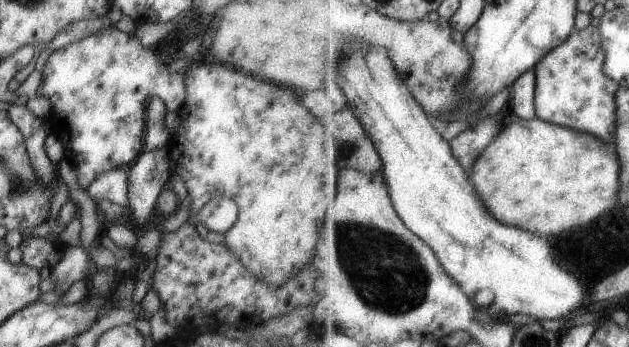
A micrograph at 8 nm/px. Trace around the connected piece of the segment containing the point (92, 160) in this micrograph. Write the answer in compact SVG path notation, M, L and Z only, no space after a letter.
M115 25L89 35L76 43L60 47L48 57L44 79L38 94L46 97L52 106L48 130L55 134L68 150L68 159L74 162L78 185L88 189L90 183L105 171L130 166L144 151L144 132L147 127L147 104L153 95L165 98L170 110L180 111L186 99L184 72L170 73L168 66L144 47L138 37L120 31Z

